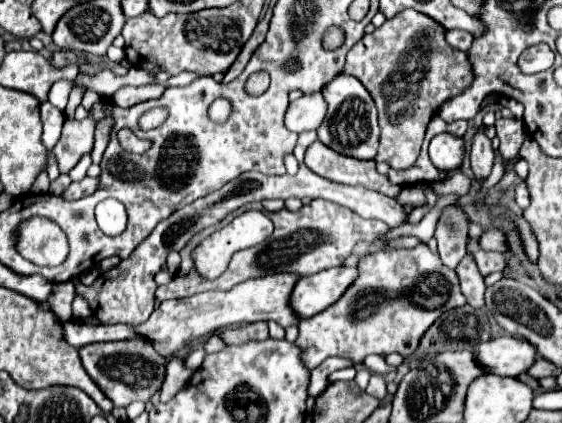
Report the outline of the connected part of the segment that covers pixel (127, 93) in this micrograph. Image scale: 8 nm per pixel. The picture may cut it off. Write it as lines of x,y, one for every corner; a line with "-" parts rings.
151,84
151,86
139,86
139,88
123,86
111,96
111,102
121,106
121,108
131,108
131,106
135,106
139,102
159,98
163,92
165,92
163,84

